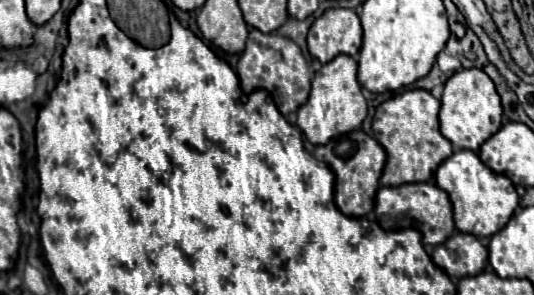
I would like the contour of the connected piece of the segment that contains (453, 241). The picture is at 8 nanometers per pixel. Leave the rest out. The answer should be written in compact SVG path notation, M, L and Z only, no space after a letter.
M453 234L433 250L433 262L451 278L479 274L487 264L487 248L473 234Z

